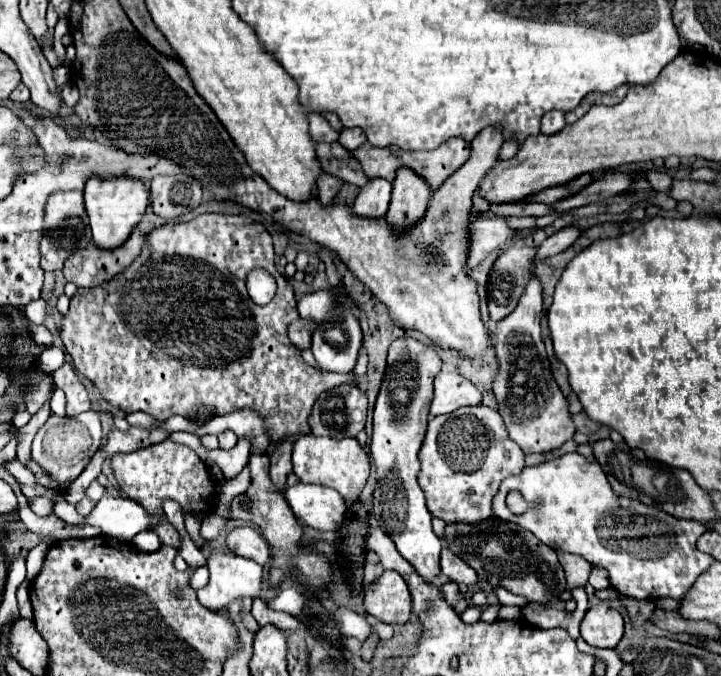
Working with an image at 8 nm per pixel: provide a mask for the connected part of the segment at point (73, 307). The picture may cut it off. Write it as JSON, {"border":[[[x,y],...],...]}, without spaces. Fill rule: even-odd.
{"border":[[[211,213],[211,215],[199,215],[199,217],[195,217],[189,223],[167,223],[163,227],[153,229],[151,233],[147,233],[145,235],[145,245],[141,249],[141,255],[135,257],[135,261],[125,271],[121,271],[119,275],[115,275],[111,281],[107,281],[107,285],[99,285],[99,287],[91,287],[91,289],[79,289],[71,297],[69,311],[67,311],[67,315],[61,317],[59,333],[61,333],[61,341],[63,341],[65,349],[67,349],[67,353],[73,359],[75,369],[83,377],[87,377],[89,381],[93,381],[93,385],[101,391],[101,395],[103,395],[105,401],[109,401],[111,405],[123,409],[125,413],[143,411],[143,413],[151,415],[153,419],[163,421],[163,419],[169,419],[173,415],[193,417],[195,411],[201,405],[213,407],[217,411],[217,415],[227,415],[227,413],[251,407],[251,409],[255,409],[255,411],[259,411],[263,415],[265,425],[267,425],[267,433],[271,435],[271,443],[279,443],[281,439],[289,439],[293,435],[307,435],[307,433],[311,433],[307,419],[309,419],[313,403],[317,401],[317,397],[323,391],[333,389],[333,387],[337,387],[341,383],[347,383],[347,381],[355,383],[355,377],[351,373],[349,375],[339,375],[339,373],[319,371],[319,369],[307,365],[301,359],[301,353],[287,339],[287,325],[299,317],[295,305],[297,305],[297,301],[295,301],[291,283],[287,283],[287,279],[275,267],[275,261],[273,261],[273,241],[271,241],[269,231],[261,223],[253,221],[247,215],[217,215],[217,213]],[[255,267],[267,269],[269,273],[273,273],[273,277],[277,281],[277,295],[273,297],[273,301],[269,305],[263,305],[263,307],[255,305],[251,301],[251,297],[247,295],[247,289],[245,289],[245,277]]]}

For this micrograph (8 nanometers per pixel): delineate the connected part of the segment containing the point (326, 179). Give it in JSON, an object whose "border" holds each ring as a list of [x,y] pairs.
{"border":[[[323,173],[319,177],[319,201],[325,201],[323,205],[331,205],[333,199],[337,197],[337,193],[341,191],[343,183],[345,183],[343,179],[329,175],[329,173]]]}

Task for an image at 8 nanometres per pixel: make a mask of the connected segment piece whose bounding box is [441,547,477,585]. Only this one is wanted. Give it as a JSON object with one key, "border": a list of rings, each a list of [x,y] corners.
{"border":[[[447,547],[441,551],[441,573],[455,583],[463,583],[463,585],[477,583],[475,571],[467,567],[467,563],[463,563],[463,559],[459,559],[453,551],[447,551]]]}

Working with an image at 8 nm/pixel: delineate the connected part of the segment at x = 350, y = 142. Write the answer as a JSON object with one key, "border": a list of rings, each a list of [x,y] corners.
{"border":[[[343,129],[341,131],[341,137],[339,137],[339,143],[345,147],[345,149],[357,149],[357,147],[361,147],[363,143],[367,141],[367,137],[365,137],[365,133],[361,131],[361,129]]]}

